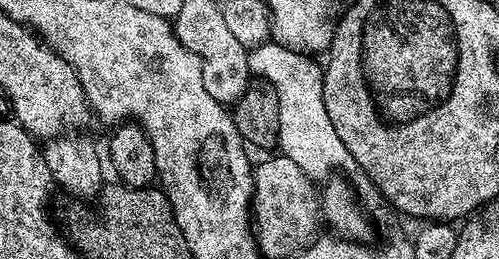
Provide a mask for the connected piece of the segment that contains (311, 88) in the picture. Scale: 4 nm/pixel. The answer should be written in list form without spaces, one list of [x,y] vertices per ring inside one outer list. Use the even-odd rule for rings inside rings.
[[[271,39],[254,46],[247,58],[256,78],[273,83],[273,91],[277,91],[277,103],[281,103],[278,152],[293,159],[293,163],[297,163],[297,167],[301,167],[301,171],[305,171],[316,183],[330,178],[334,169],[358,174],[359,164],[353,155],[349,155],[337,131],[333,131],[333,123],[329,123],[329,111],[325,111],[323,98],[323,71],[320,62],[315,62],[318,60],[314,56],[289,51]]]

